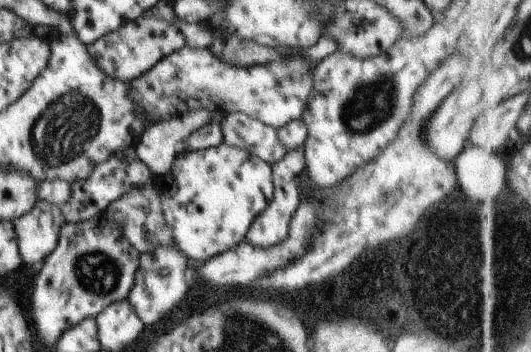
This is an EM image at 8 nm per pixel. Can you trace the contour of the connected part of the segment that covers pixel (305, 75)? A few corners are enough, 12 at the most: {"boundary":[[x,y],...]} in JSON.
{"boundary":[[183,46],[129,81],[145,129],[199,109],[273,128],[300,118],[312,70],[237,68]]}

